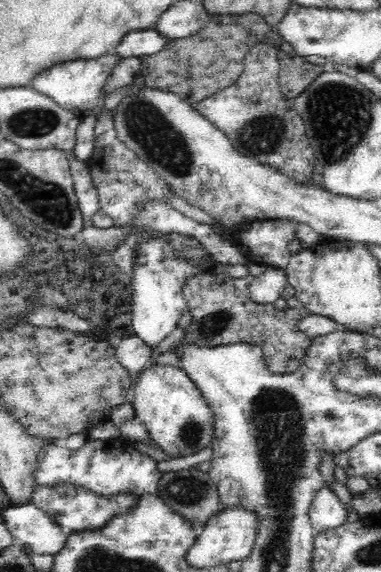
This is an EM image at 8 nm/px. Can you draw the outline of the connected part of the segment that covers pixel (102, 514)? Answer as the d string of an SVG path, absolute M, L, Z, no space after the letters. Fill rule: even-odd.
M40 485L35 495L34 505L46 515L53 516L53 520L63 526L65 532L71 535L74 532L97 530L103 527L113 515L129 509L135 503L135 499L137 498L133 495L105 499L89 494L87 491L77 490L77 488L72 486L61 489L47 488Z

